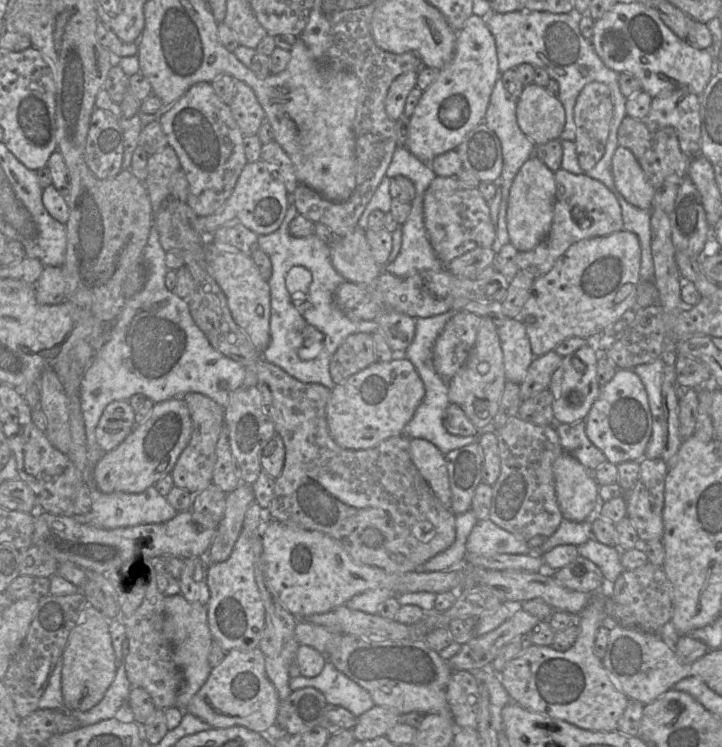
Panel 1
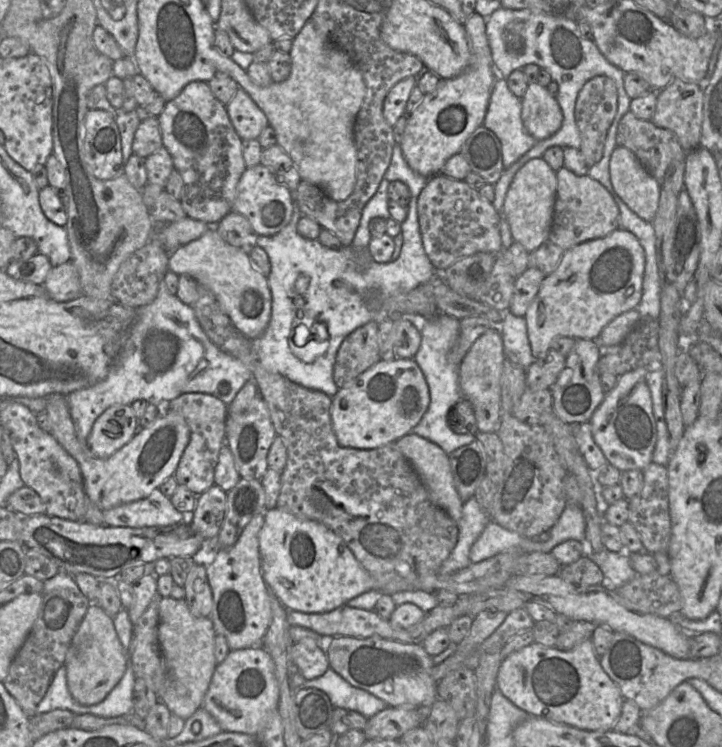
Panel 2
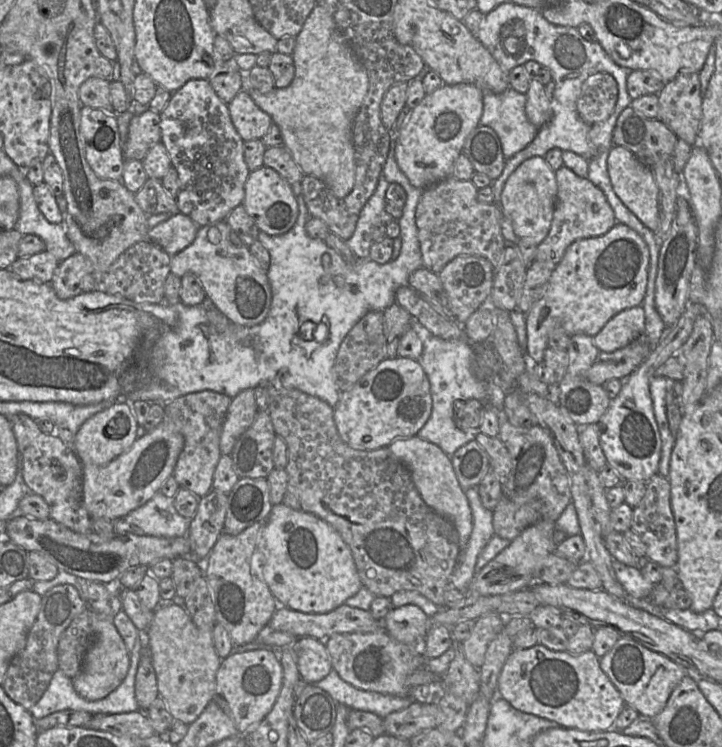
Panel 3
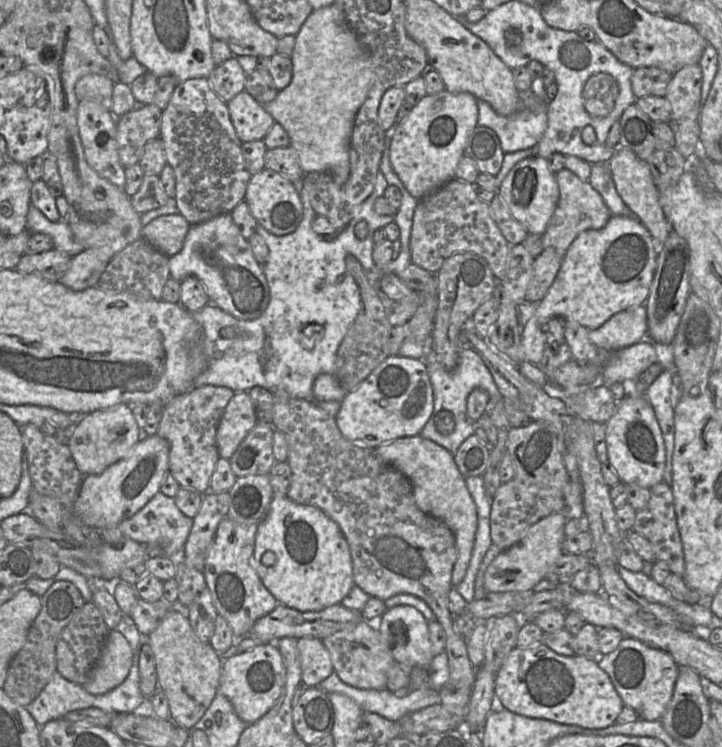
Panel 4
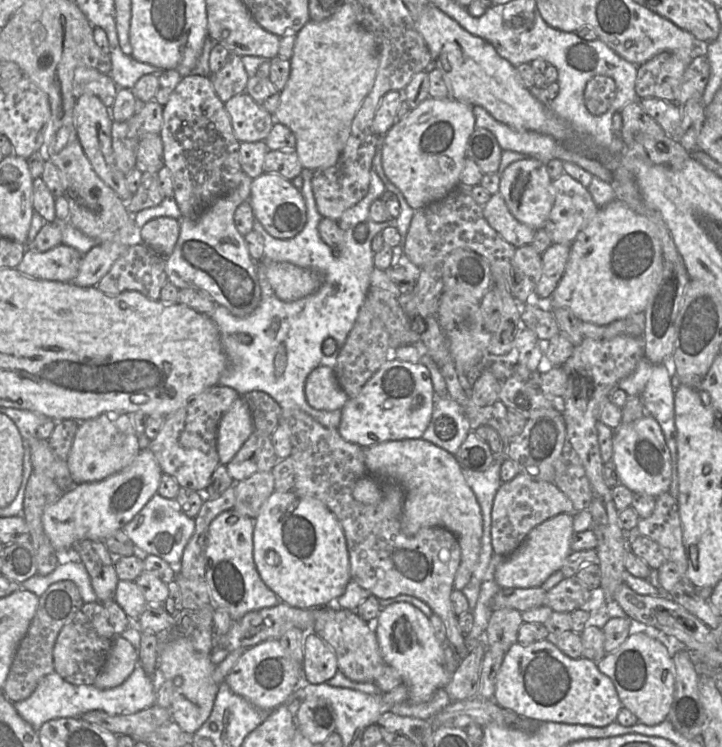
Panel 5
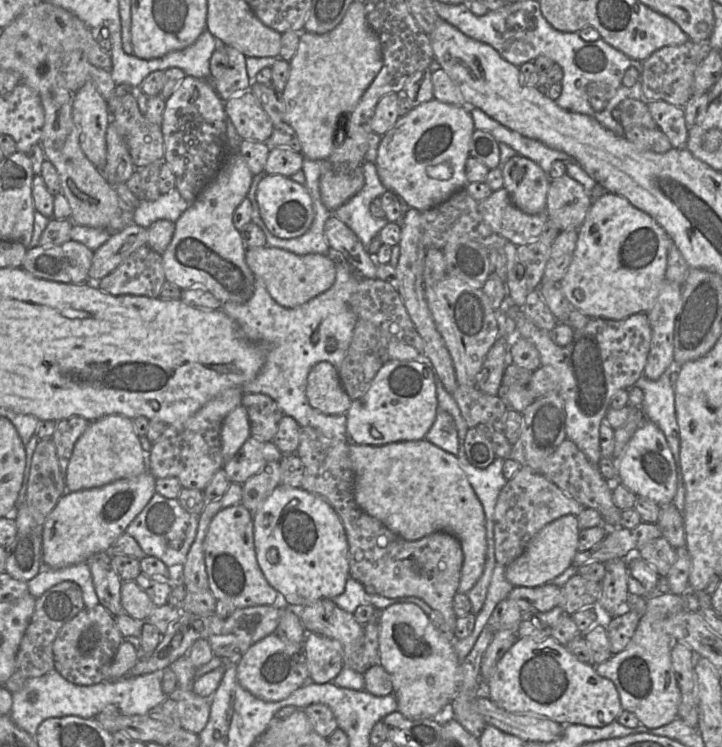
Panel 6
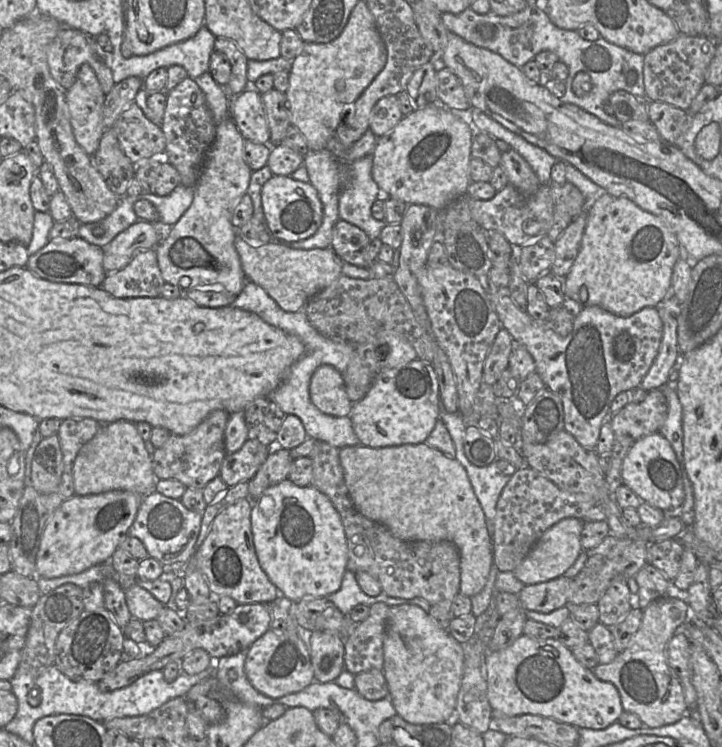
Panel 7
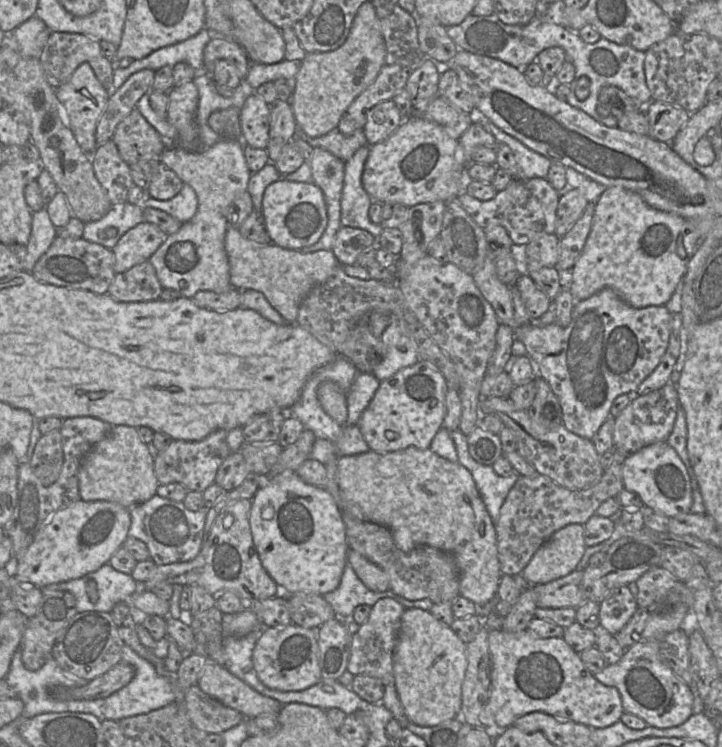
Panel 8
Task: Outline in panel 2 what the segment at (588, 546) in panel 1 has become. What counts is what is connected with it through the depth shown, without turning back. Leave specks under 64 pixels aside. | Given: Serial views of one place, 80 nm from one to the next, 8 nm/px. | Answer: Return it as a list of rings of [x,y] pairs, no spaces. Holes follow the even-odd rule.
[[[585,548],[584,556],[590,558],[601,569],[604,580],[600,585],[609,591],[617,591],[637,574],[626,551],[612,552],[603,548],[599,552],[594,552],[591,548]]]

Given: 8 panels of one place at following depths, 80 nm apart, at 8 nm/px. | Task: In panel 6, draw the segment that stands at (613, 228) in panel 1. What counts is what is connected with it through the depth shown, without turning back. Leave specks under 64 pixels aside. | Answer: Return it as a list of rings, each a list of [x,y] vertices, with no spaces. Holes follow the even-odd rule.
[[[567,174],[550,180],[546,211],[548,221],[553,222],[560,232],[578,230],[592,203],[584,187]]]

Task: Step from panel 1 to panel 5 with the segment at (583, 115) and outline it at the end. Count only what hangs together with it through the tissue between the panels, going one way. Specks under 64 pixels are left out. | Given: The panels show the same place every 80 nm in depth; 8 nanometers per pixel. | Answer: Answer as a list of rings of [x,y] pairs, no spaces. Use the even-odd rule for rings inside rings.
[[[599,75],[590,79],[584,90],[584,102],[588,111],[594,116],[604,114],[616,96],[615,81]]]

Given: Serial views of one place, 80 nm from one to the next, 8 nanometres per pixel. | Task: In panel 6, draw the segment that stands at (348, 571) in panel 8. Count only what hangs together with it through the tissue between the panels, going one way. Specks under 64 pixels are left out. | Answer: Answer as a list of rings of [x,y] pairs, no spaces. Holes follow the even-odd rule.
[[[349,577],[346,582],[345,590],[342,594],[332,599],[337,606],[344,611],[353,614],[360,605],[370,604],[377,610],[383,610],[390,605],[397,603],[410,603],[406,601],[394,602],[389,598],[379,595],[369,595],[366,593],[363,584]]]

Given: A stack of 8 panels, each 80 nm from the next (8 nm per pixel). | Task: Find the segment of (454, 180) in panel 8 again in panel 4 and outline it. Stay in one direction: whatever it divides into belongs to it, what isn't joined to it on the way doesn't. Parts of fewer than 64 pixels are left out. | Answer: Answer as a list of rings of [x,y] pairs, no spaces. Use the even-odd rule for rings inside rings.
[[[444,89],[425,95],[396,126],[391,138],[391,166],[407,191],[422,199],[447,182],[456,179],[456,168],[469,136],[478,126],[478,99],[468,92],[453,93]]]

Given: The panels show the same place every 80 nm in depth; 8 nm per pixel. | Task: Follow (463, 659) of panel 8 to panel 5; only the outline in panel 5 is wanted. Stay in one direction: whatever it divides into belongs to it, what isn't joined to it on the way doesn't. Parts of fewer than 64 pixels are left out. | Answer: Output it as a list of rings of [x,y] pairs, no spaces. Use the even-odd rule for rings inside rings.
[[[406,602],[382,608],[375,620],[375,633],[385,664],[395,668],[408,689],[408,701],[420,704],[449,683],[451,675],[445,668],[444,648],[435,637],[429,618]]]

